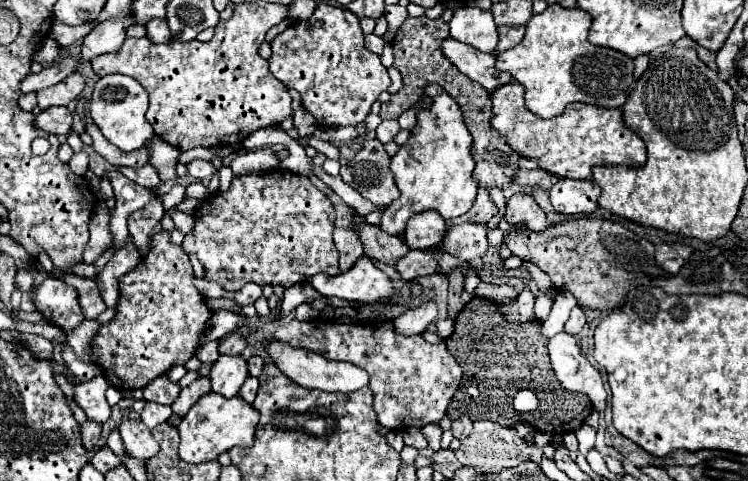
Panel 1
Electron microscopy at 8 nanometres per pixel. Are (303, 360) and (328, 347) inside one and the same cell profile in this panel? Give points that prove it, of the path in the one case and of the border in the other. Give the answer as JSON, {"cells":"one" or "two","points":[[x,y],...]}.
{"cells":"two","points":[[273,339],[287,343],[287,345],[294,348],[314,351],[325,357],[325,359],[353,363],[353,365],[364,369],[370,375],[368,386]]}

